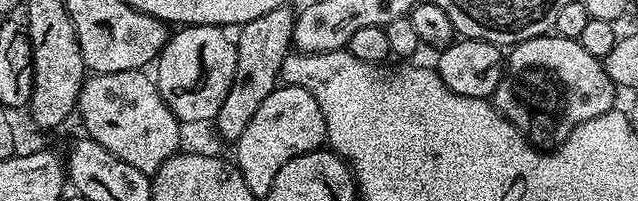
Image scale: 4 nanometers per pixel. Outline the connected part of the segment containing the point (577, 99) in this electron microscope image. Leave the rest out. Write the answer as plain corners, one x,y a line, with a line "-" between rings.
547,35
513,46
508,53
508,71
496,87
492,104
521,131
531,145
549,151
568,139
570,132
596,115
615,108
616,86
599,58
588,55
577,39

